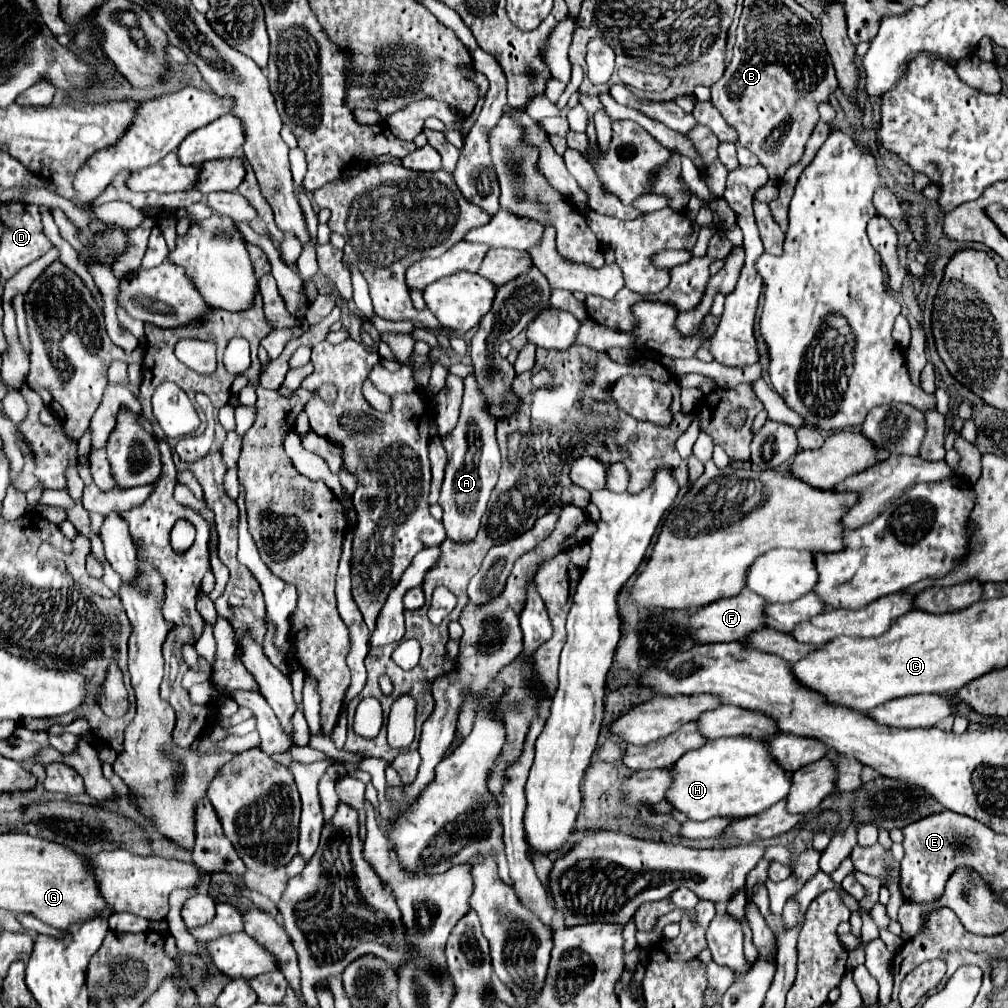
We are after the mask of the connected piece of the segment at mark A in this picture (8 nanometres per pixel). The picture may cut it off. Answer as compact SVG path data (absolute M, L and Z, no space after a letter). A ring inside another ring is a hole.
M466 378L466 394L460 406L460 418L454 432L440 436L448 464L444 474L444 484L440 492L438 504L444 508L444 528L450 538L456 542L466 542L474 538L480 528L480 518L488 508L490 494L498 482L500 470L500 450L496 444L496 420L486 412L486 404L482 404L482 392L478 392L478 382L474 378Z

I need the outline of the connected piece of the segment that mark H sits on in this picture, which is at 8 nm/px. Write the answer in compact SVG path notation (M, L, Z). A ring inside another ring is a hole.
M718 738L706 742L698 750L686 752L672 766L672 784L666 790L664 800L670 802L678 812L684 812L688 820L708 820L708 818L744 818L754 816L770 808L772 804L784 800L790 790L790 778L784 774L780 766L776 766L766 750L762 740L754 738Z

